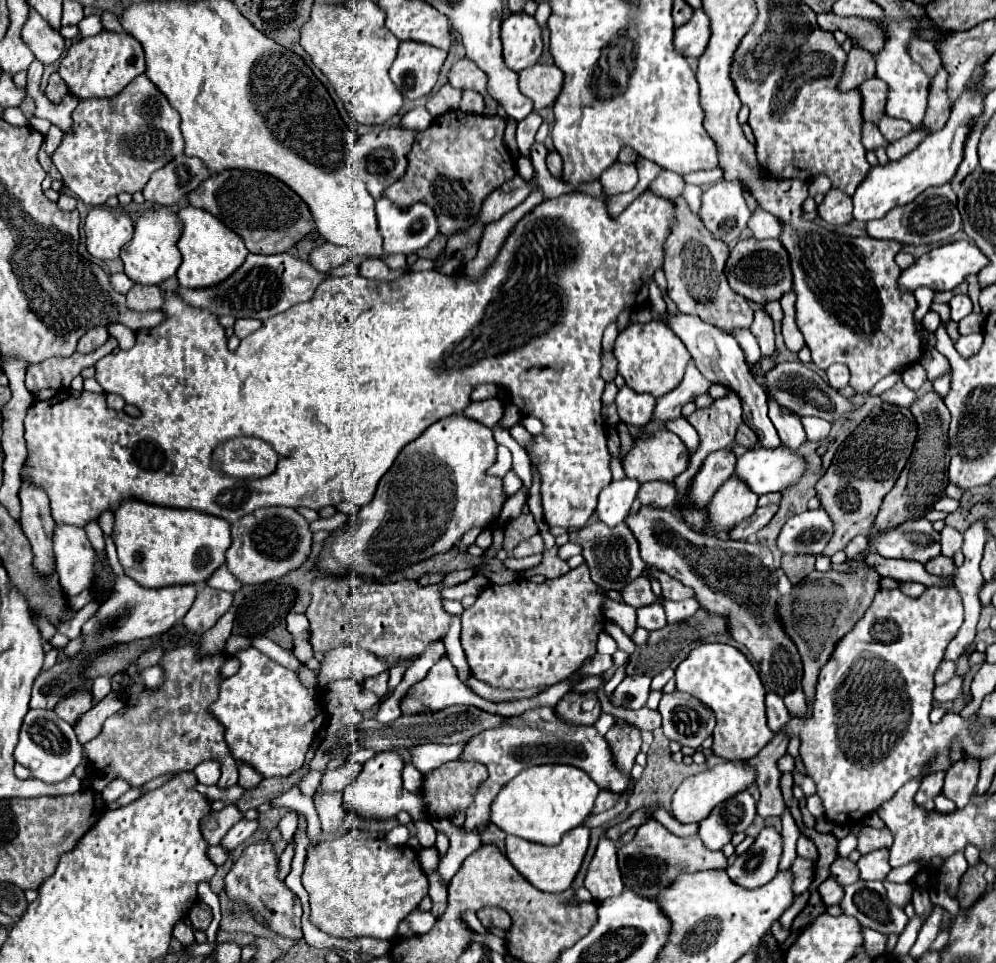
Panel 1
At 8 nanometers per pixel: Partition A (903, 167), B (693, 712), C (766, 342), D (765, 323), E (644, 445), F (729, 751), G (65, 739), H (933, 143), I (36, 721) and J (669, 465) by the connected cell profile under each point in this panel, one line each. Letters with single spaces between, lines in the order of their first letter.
A H
B
C D
E J
F
G I

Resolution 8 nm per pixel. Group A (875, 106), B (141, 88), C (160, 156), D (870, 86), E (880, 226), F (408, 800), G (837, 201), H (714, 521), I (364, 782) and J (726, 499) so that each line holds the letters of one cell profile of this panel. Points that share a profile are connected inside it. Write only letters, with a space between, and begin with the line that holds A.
A D
B C
E
F I
G
H J

